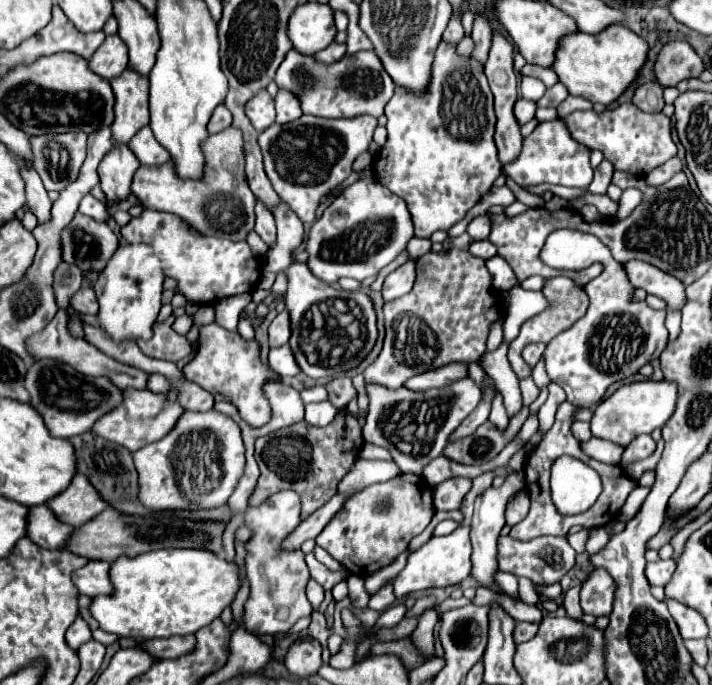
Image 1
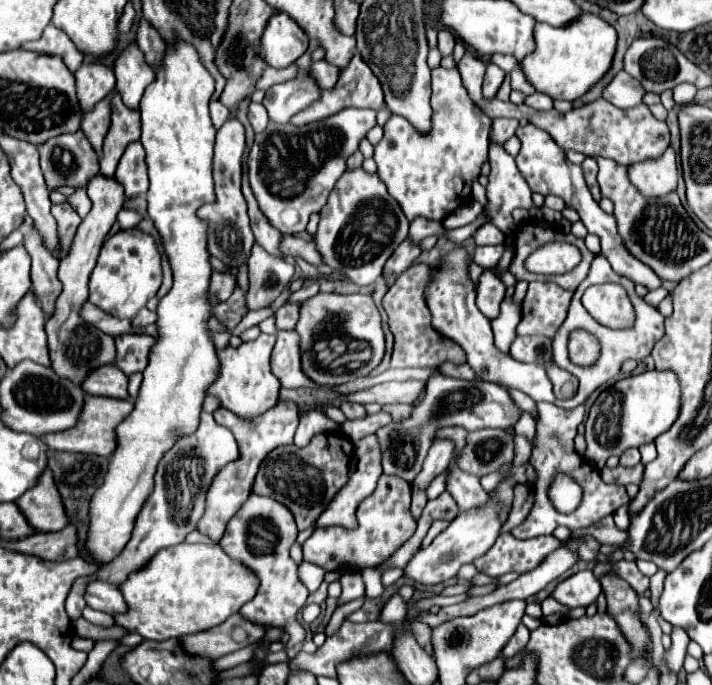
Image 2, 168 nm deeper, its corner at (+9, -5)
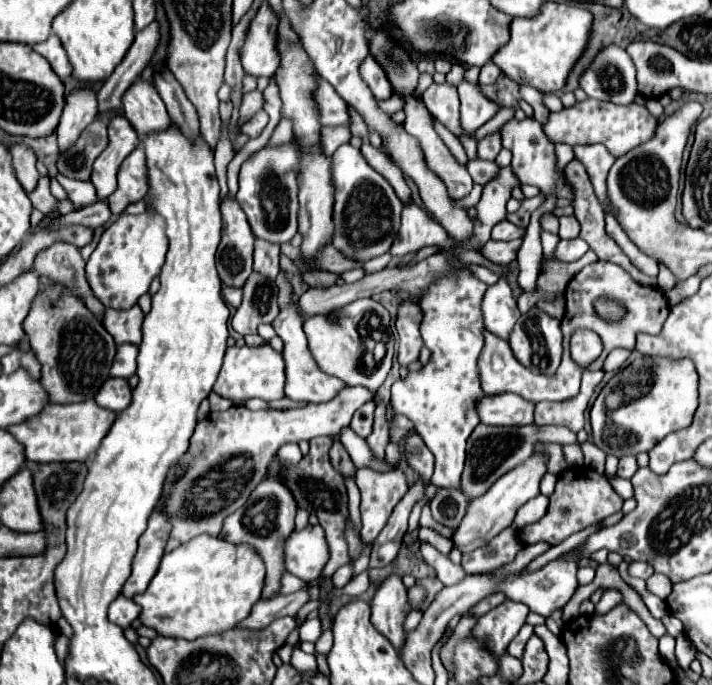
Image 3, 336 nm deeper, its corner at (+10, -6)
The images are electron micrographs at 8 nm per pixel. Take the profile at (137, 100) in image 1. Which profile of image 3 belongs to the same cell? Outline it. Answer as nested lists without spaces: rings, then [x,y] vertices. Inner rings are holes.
[[[118,115],[118,119],[112,119],[108,123],[108,135],[110,135],[110,143],[96,159],[90,177],[92,185],[96,187],[98,199],[106,199],[110,193],[116,191],[118,167],[140,143],[136,131],[130,127],[124,115]]]

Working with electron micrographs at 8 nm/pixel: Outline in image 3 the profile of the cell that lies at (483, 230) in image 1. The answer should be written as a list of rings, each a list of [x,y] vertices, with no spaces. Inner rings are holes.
[[[506,219],[496,223],[492,229],[492,239],[498,239],[498,241],[512,241],[512,239],[522,239],[522,237],[524,237],[524,229]]]

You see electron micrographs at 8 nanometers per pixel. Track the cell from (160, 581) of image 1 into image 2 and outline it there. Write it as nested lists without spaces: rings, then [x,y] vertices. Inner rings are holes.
[[[181,542],[171,548],[159,550],[141,570],[135,570],[129,574],[129,578],[119,584],[119,590],[127,602],[127,612],[115,614],[115,624],[123,626],[129,632],[137,632],[139,636],[147,640],[169,640],[179,638],[183,634],[203,632],[209,630],[223,620],[227,620],[231,614],[237,614],[239,608],[249,602],[257,592],[257,578],[241,566],[241,562],[231,560],[219,544],[187,544]]]

